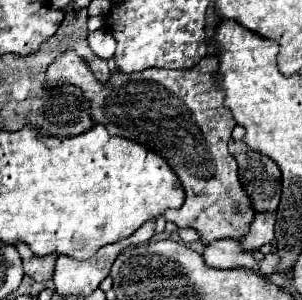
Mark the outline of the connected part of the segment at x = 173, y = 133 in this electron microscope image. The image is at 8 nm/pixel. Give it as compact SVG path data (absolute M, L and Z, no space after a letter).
M75 50L61 52L47 68L45 80L47 90L55 90L63 84L71 84L81 90L81 98L89 102L89 116L93 124L103 124L111 136L121 136L133 142L143 144L147 150L163 156L171 170L177 174L183 190L185 190L185 202L179 210L167 210L163 212L165 220L175 222L179 228L195 228L201 232L201 242L209 244L219 238L243 238L255 220L255 212L251 208L251 202L241 188L239 176L237 176L237 162L229 154L227 144L231 140L231 132L235 128L235 120L231 112L223 106L223 92L213 88L213 78L217 74L219 62L215 56L207 54L195 68L189 70L161 70L161 68L149 68L143 72L133 74L111 74L107 82L99 82L95 74L91 72L89 64L77 56Z

